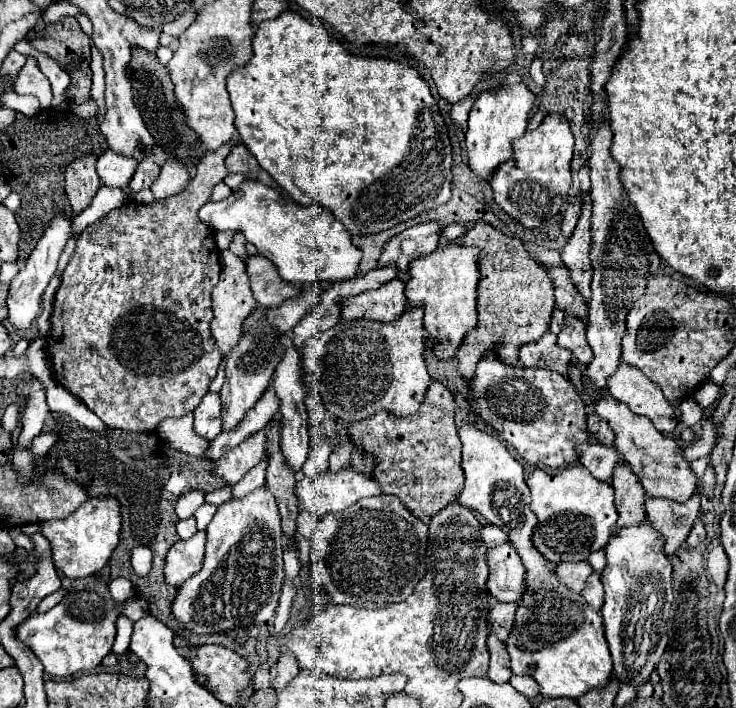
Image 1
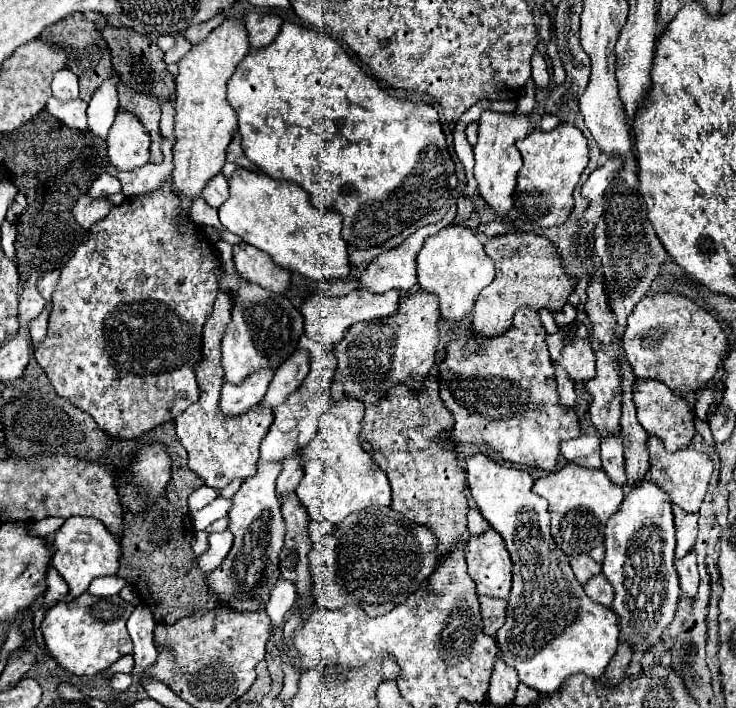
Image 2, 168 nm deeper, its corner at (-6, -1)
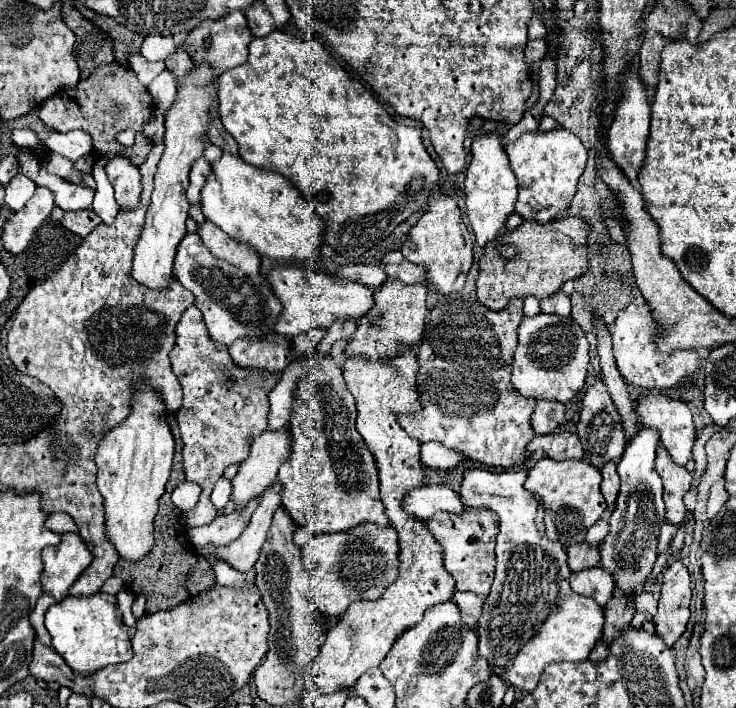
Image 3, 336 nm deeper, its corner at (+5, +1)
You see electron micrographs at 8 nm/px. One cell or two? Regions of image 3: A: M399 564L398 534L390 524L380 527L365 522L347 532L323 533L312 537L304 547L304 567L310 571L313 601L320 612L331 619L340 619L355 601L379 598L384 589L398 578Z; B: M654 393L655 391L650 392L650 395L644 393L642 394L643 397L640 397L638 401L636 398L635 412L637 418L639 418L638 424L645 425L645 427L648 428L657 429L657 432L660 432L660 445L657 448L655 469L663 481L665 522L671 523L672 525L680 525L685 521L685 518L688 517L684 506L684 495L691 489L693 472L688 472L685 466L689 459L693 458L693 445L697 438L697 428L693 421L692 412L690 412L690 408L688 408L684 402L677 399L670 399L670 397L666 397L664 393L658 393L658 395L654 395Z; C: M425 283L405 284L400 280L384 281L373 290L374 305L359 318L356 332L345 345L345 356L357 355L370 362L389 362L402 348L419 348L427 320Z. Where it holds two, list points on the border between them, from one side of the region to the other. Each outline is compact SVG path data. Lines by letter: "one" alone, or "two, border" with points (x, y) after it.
A: one
B: two, border (660, 445), (665, 448), (668, 455), (677, 464), (684, 466)
C: one

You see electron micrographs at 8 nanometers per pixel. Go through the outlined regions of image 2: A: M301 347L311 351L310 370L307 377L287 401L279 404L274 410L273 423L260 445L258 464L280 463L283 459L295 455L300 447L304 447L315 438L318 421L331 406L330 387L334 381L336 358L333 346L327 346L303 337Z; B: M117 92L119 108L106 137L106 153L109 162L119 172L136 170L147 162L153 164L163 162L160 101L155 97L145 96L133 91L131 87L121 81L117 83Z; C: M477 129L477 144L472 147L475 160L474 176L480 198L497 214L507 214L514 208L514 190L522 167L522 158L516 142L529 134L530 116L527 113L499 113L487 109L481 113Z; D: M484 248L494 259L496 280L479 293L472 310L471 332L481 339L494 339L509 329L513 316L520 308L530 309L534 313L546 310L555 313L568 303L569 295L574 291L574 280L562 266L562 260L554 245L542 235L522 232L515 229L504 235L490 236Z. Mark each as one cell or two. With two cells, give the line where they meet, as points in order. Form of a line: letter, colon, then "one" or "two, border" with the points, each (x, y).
A: one
B: two, border (118, 110), (132, 113), (144, 127), (150, 139), (149, 161)
C: one
D: one

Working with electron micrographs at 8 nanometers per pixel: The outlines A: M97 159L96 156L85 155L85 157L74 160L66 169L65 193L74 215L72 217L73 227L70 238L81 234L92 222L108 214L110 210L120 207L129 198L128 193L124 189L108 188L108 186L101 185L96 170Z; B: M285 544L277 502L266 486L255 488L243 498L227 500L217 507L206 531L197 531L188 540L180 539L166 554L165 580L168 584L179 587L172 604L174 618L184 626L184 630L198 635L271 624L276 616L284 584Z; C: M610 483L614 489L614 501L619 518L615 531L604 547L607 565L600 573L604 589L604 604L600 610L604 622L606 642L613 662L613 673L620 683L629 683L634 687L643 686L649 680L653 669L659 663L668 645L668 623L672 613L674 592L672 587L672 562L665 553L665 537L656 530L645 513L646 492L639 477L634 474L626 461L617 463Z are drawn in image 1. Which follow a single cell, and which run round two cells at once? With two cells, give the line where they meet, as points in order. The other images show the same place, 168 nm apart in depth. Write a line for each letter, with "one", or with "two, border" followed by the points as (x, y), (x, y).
A: two, border (102, 185), (96, 191), (91, 203), (74, 215)
B: two, border (206, 531), (202, 565), (195, 573), (178, 585)
C: two, border (646, 517), (633, 525), (618, 526), (616, 528)

